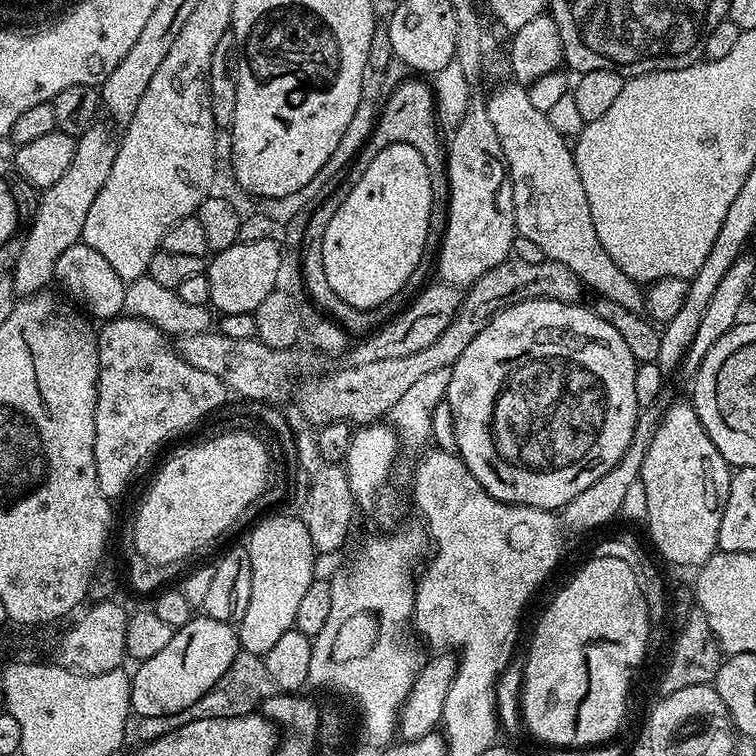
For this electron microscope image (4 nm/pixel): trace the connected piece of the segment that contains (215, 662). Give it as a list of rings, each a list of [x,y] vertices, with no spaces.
[[[203,614],[193,615],[186,626],[173,631],[170,642],[166,642],[166,647],[158,650],[154,658],[146,658],[135,665],[136,673],[131,673],[130,679],[132,689],[130,690],[130,702],[132,703],[132,712],[137,717],[146,715],[170,715],[178,714],[180,710],[186,709],[188,704],[198,702],[230,670],[230,662],[242,651],[240,647],[240,638],[237,629],[226,622],[218,622],[214,618]]]

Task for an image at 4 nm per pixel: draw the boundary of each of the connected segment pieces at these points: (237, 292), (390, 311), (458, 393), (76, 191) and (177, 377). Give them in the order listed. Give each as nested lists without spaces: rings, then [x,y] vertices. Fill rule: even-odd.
[[[272,238],[256,242],[237,242],[234,246],[215,253],[207,261],[210,304],[217,313],[225,316],[243,312],[255,313],[262,298],[266,298],[270,290],[278,287],[279,280],[276,279],[280,276],[280,248],[275,242]]]
[[[412,79],[416,80],[408,80],[405,84],[398,85],[389,94],[388,101],[382,104],[382,107],[379,109],[376,125],[372,127],[372,133],[367,142],[358,150],[352,163],[345,169],[343,180],[325,200],[311,209],[309,220],[302,229],[302,235],[304,235],[304,261],[300,264],[300,272],[304,275],[303,291],[311,303],[313,300],[324,311],[321,313],[325,317],[331,318],[336,323],[341,324],[345,333],[352,338],[369,336],[371,332],[375,332],[376,329],[387,324],[388,321],[394,319],[402,311],[405,307],[406,300],[404,300],[405,297],[403,295],[398,295],[390,298],[386,302],[382,302],[376,308],[355,308],[346,302],[342,302],[342,298],[338,298],[338,294],[334,294],[334,290],[330,290],[330,282],[326,282],[326,274],[320,261],[320,237],[324,235],[326,226],[330,226],[330,218],[334,218],[334,210],[338,206],[342,206],[346,194],[352,189],[352,184],[358,182],[358,178],[364,173],[366,166],[374,158],[374,154],[386,150],[386,146],[392,146],[394,144],[414,146],[414,150],[418,150],[418,154],[422,154],[422,158],[426,162],[426,170],[432,168],[432,144],[428,144],[428,140],[439,140],[442,138],[441,133],[438,131],[434,92],[429,85],[427,88],[420,81],[423,79]]]
[[[523,300],[521,304],[509,304],[488,321],[474,342],[470,342],[470,346],[466,346],[466,350],[462,350],[462,354],[452,364],[446,399],[453,418],[456,452],[470,474],[474,474],[474,478],[496,500],[507,504],[525,504],[531,508],[563,509],[565,504],[578,498],[582,490],[594,486],[594,482],[598,482],[606,470],[620,461],[626,446],[630,446],[638,415],[638,405],[634,398],[634,374],[638,361],[634,354],[630,354],[630,346],[626,346],[622,334],[618,334],[610,322],[598,318],[591,307],[584,307],[553,300]]]
[[[94,122],[78,137],[76,153],[66,174],[62,174],[54,186],[40,192],[40,205],[27,225],[28,233],[22,236],[21,253],[10,273],[12,285],[18,294],[45,291],[53,283],[58,258],[70,247],[81,243],[86,214],[90,214],[90,206],[94,206],[98,190],[106,186],[106,178],[110,178],[110,166],[114,166],[118,147],[117,137],[112,137],[111,130],[100,123]]]
[[[121,314],[108,320],[99,329],[96,345],[100,369],[96,379],[94,410],[94,470],[98,470],[98,490],[102,490],[108,501],[116,502],[127,490],[136,467],[159,444],[164,444],[171,436],[186,431],[203,416],[218,411],[223,406],[224,399],[229,399],[230,393],[221,380],[214,378],[214,374],[206,374],[206,370],[198,370],[190,366],[190,362],[183,360],[165,333],[136,316]]]

